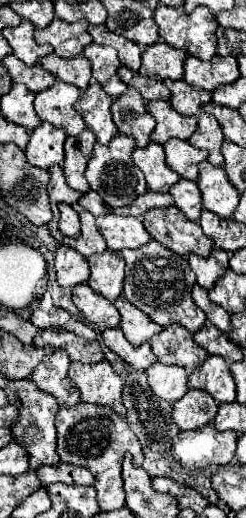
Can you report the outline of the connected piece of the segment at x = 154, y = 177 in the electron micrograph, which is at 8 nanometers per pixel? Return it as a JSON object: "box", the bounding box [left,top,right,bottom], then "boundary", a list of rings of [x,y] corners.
{"box":[132,143,178,193],"boundary":[[[148,143],[144,149],[136,149],[132,159],[134,165],[142,169],[150,191],[168,193],[168,189],[178,183],[178,175],[164,163],[164,149],[160,143]]]}

